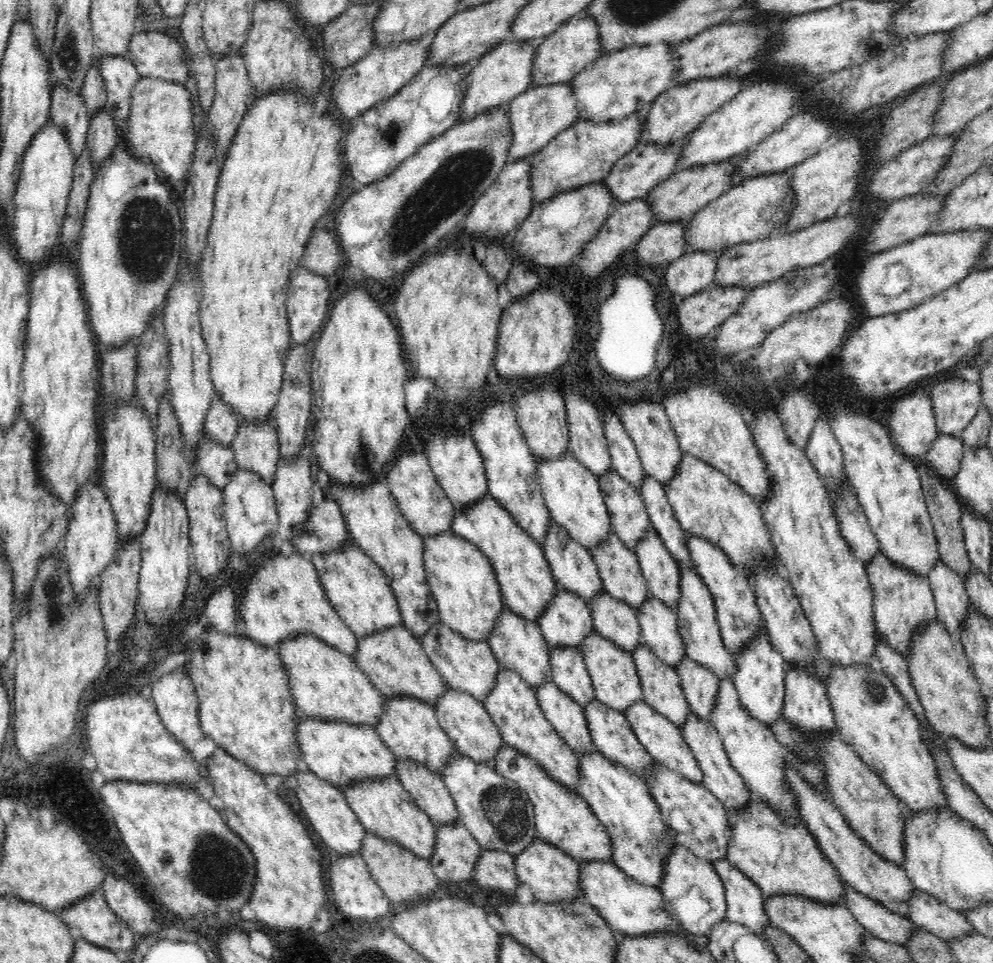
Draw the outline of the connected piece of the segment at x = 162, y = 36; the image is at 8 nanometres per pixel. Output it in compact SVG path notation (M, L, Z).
M136 30L130 37L128 56L141 77L183 85L189 80L184 47L166 32Z

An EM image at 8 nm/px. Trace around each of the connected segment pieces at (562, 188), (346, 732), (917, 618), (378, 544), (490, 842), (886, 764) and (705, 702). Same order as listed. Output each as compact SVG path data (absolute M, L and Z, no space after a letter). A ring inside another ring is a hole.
M637 113L600 123L578 118L572 126L531 156L529 177L534 204L542 205L557 194L605 179L615 162L640 141L644 122L645 118L640 118Z
M309 717L298 722L296 744L302 753L302 762L317 778L336 789L344 789L361 779L397 777L396 756L380 739L376 729L367 724L348 724Z
M882 553L876 554L866 564L868 581L873 589L874 624L881 636L896 652L908 656L908 646L912 646L912 634L918 628L936 622L938 615L934 602L934 593L926 576L916 576L904 566L898 566Z
M383 478L368 486L334 485L336 502L344 515L352 541L380 567L396 595L403 625L415 637L424 636L440 621L436 599L430 592L424 569L424 541L400 512L387 481Z
M458 750L440 774L456 804L461 823L467 826L483 850L498 850L516 857L534 843L537 838L535 807L516 782L503 778L488 764L462 756Z
M832 664L832 672L828 674L825 685L838 736L879 775L908 812L949 807L936 772L936 759L930 755L928 745L920 735L919 718L879 667Z
M688 656L674 668L692 712L710 721L712 710L716 706L716 696L720 692L718 676Z

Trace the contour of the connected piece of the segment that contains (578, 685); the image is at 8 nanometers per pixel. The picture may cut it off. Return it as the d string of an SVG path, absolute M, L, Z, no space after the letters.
M571 646L548 647L550 647L552 680L557 687L577 702L581 708L588 706L588 702L596 700L592 679L580 650Z

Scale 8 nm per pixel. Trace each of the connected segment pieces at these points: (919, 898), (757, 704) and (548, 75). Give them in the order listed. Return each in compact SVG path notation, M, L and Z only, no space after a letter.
M914 890L908 906L909 920L943 941L964 938L972 932L976 934L976 928L964 914L953 910L946 903L940 903L923 890Z
M765 631L758 638L752 638L744 646L744 650L734 654L734 659L736 659L736 672L734 672L733 681L744 710L767 727L776 724L780 718L783 718L782 708L784 690L786 690L784 685L786 662L783 656L774 649Z
M582 11L566 22L556 32L535 44L532 86L569 83L576 74L601 57L601 42L595 20Z

